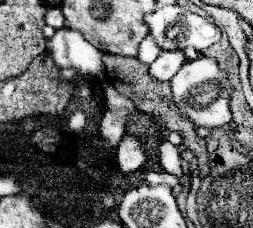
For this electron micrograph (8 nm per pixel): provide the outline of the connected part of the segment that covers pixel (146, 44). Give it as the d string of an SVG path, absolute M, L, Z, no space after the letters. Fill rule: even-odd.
M146 37L142 43L140 43L140 51L138 51L138 61L150 65L156 57L160 55L160 47L156 45L156 41L152 37Z

